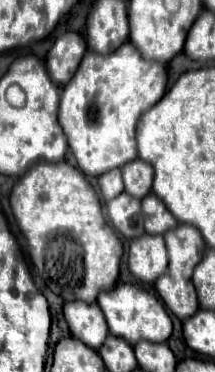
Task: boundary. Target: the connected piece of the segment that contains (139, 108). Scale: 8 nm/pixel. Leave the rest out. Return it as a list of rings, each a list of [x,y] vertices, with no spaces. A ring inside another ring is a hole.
[[[131,42],[121,44],[111,54],[89,50],[77,68],[73,82],[63,86],[59,104],[59,124],[79,168],[89,176],[99,176],[111,168],[137,158],[137,122],[149,106],[157,104],[167,88],[167,70],[161,62],[143,60]]]

